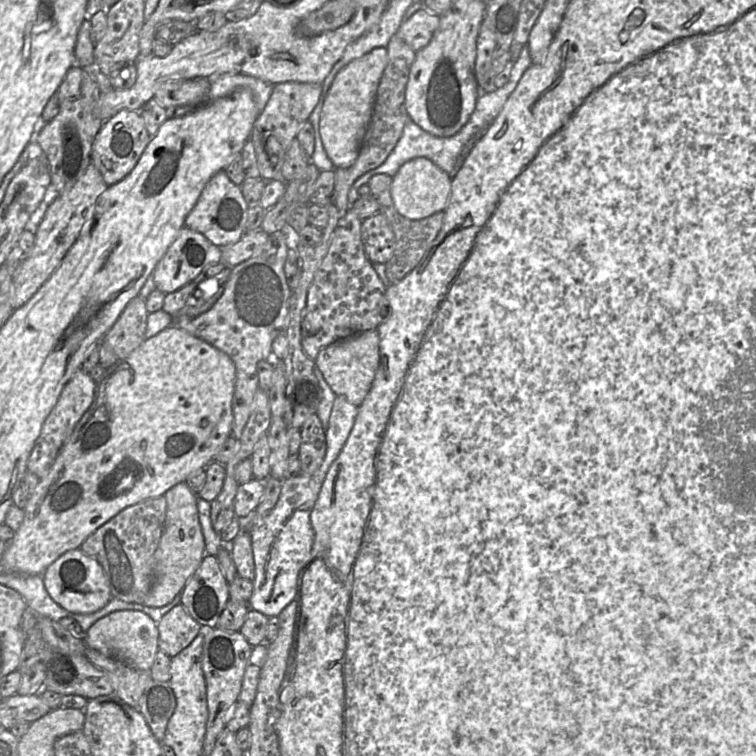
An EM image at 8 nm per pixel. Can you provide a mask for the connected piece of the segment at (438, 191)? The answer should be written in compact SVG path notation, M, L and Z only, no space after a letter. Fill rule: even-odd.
M424 157L413 158L404 163L392 177L391 198L396 210L411 220L427 218L444 212L452 190L452 177Z

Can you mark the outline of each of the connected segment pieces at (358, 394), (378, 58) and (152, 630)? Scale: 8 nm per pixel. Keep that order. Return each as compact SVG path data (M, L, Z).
M377 329L356 333L337 340L324 347L315 359L315 365L322 372L325 380L337 396L344 396L350 403L360 406L369 393L380 363L380 337Z
M373 49L342 68L325 96L320 112L319 132L324 150L335 168L350 167L358 157L373 113L377 88L387 63L387 49Z
M118 610L97 620L84 634L88 648L119 659L139 670L150 670L158 647L158 628L148 615L137 610Z

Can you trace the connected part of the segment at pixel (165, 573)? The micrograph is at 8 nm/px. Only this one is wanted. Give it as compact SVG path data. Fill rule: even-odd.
M186 482L178 483L164 494L167 503L164 530L154 554L154 580L143 600L145 606L162 607L169 604L181 593L206 554L198 517L197 496Z

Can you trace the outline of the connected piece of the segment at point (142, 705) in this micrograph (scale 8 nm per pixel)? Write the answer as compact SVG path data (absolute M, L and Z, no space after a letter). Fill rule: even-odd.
M153 680L140 698L138 710L155 738L162 743L166 727L176 707L176 697L168 681Z

